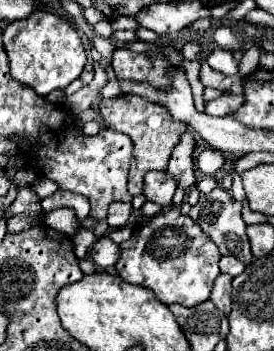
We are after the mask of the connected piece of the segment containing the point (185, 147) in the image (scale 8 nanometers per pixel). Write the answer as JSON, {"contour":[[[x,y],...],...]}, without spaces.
{"contour":[[[187,130],[181,136],[179,146],[173,150],[173,156],[171,156],[169,166],[167,166],[167,172],[171,176],[175,176],[179,180],[179,186],[185,188],[185,190],[193,188],[195,182],[197,182],[195,170],[193,170],[193,152],[195,152],[195,146],[197,146],[195,134]]]}

